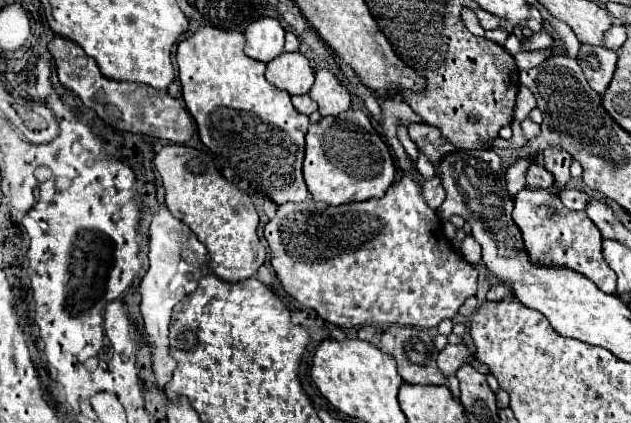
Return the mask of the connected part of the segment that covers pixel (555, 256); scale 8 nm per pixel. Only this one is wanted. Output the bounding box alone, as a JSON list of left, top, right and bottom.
[513,188,615,294]

